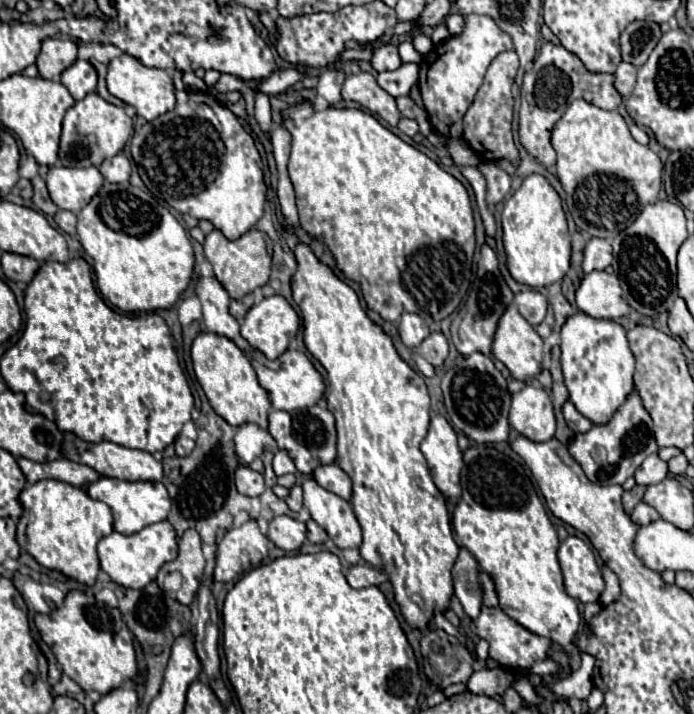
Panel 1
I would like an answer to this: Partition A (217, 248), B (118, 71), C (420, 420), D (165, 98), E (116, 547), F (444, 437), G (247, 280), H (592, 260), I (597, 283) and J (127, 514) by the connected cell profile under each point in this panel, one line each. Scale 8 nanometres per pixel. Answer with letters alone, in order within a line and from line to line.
A G
B D
C
E
F
H
I
J

